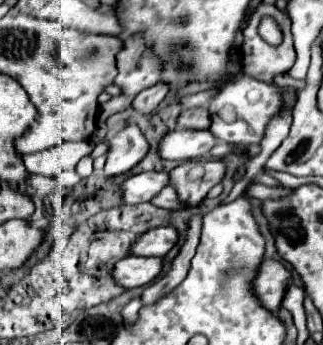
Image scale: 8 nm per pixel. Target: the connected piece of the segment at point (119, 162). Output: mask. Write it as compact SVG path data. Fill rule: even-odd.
M127 123L113 139L109 139L109 153L105 163L105 177L129 173L149 151L145 135L135 123Z

